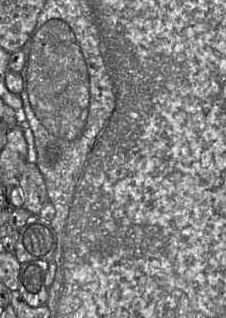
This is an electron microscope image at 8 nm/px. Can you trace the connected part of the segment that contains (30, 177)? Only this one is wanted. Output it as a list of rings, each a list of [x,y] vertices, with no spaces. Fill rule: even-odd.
[[[26,163],[18,180],[24,203],[22,208],[38,216],[49,202],[44,177],[35,163]]]

